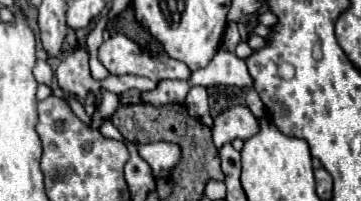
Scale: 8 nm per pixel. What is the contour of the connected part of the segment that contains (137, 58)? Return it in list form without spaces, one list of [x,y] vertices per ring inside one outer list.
[[[115,34],[99,46],[99,62],[111,74],[133,74],[133,76],[145,76],[151,80],[163,80],[163,78],[189,80],[191,78],[191,70],[183,62],[173,60],[167,54],[149,56],[123,34]]]

